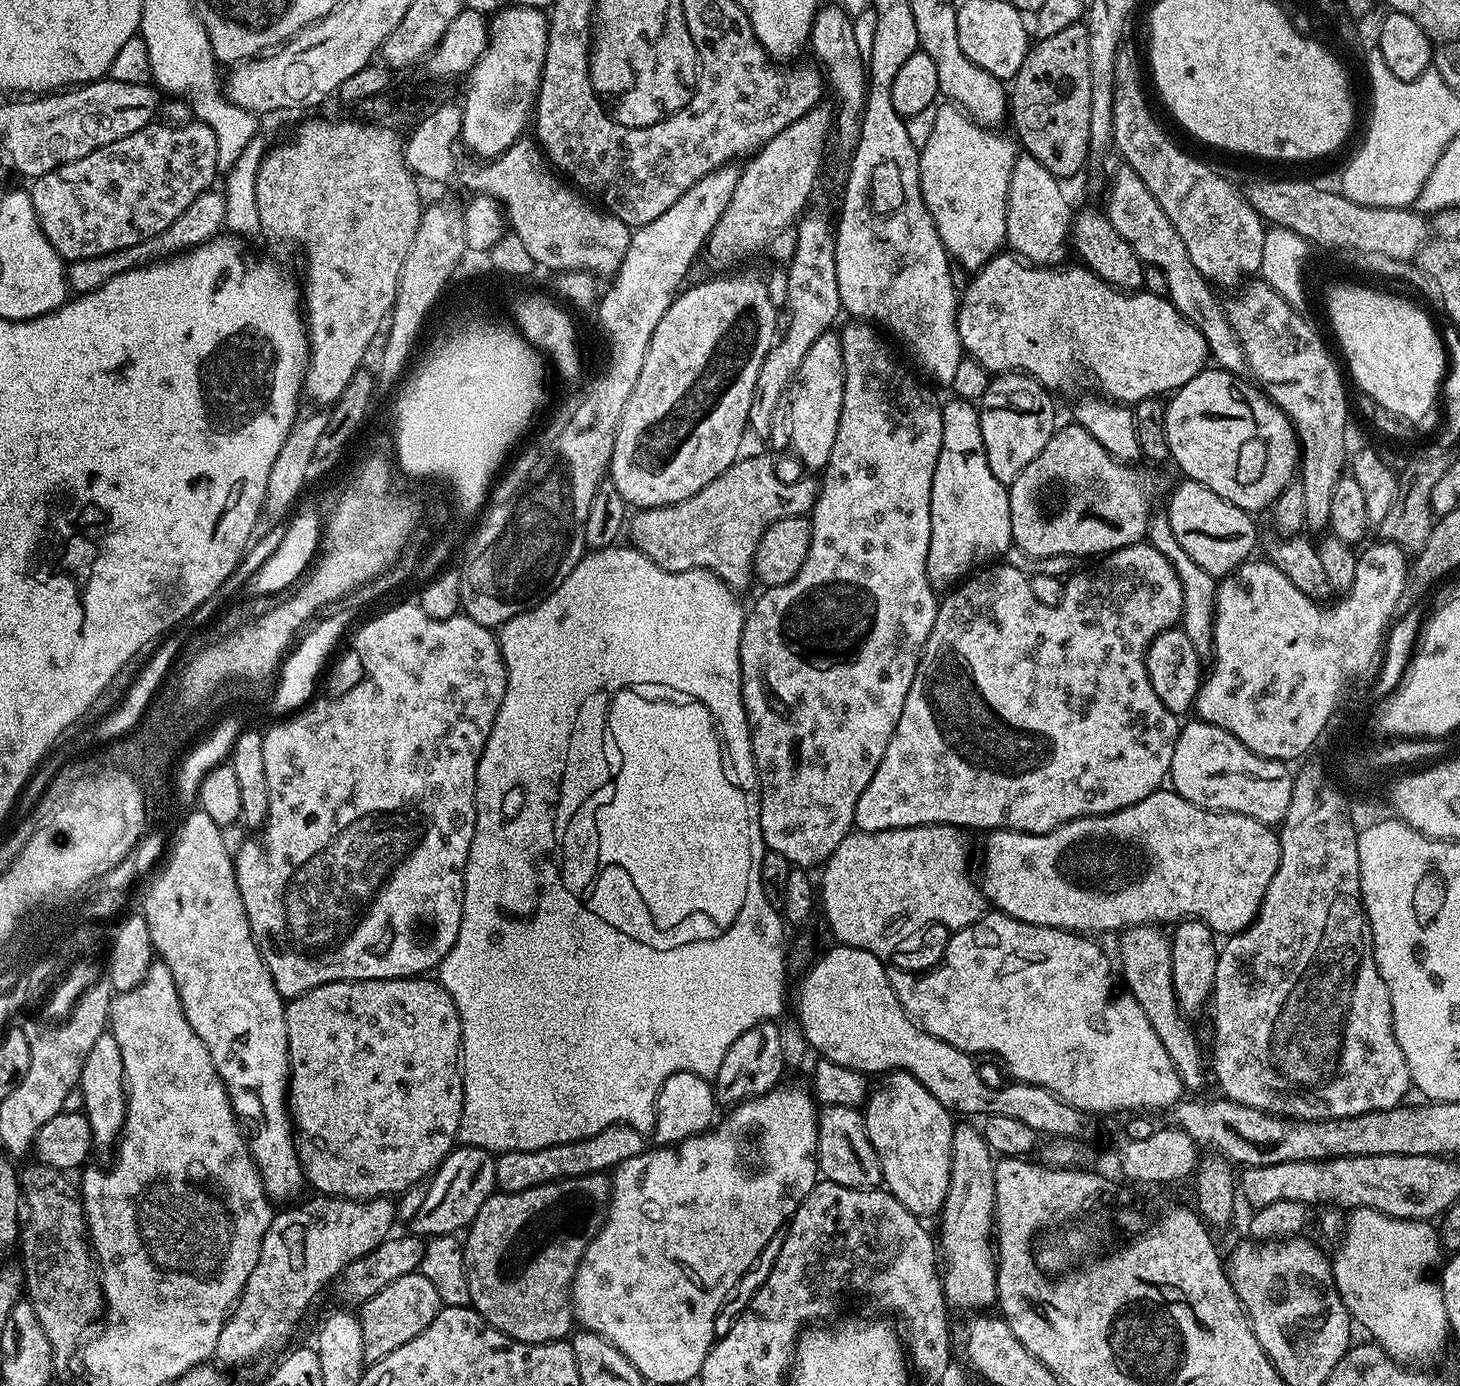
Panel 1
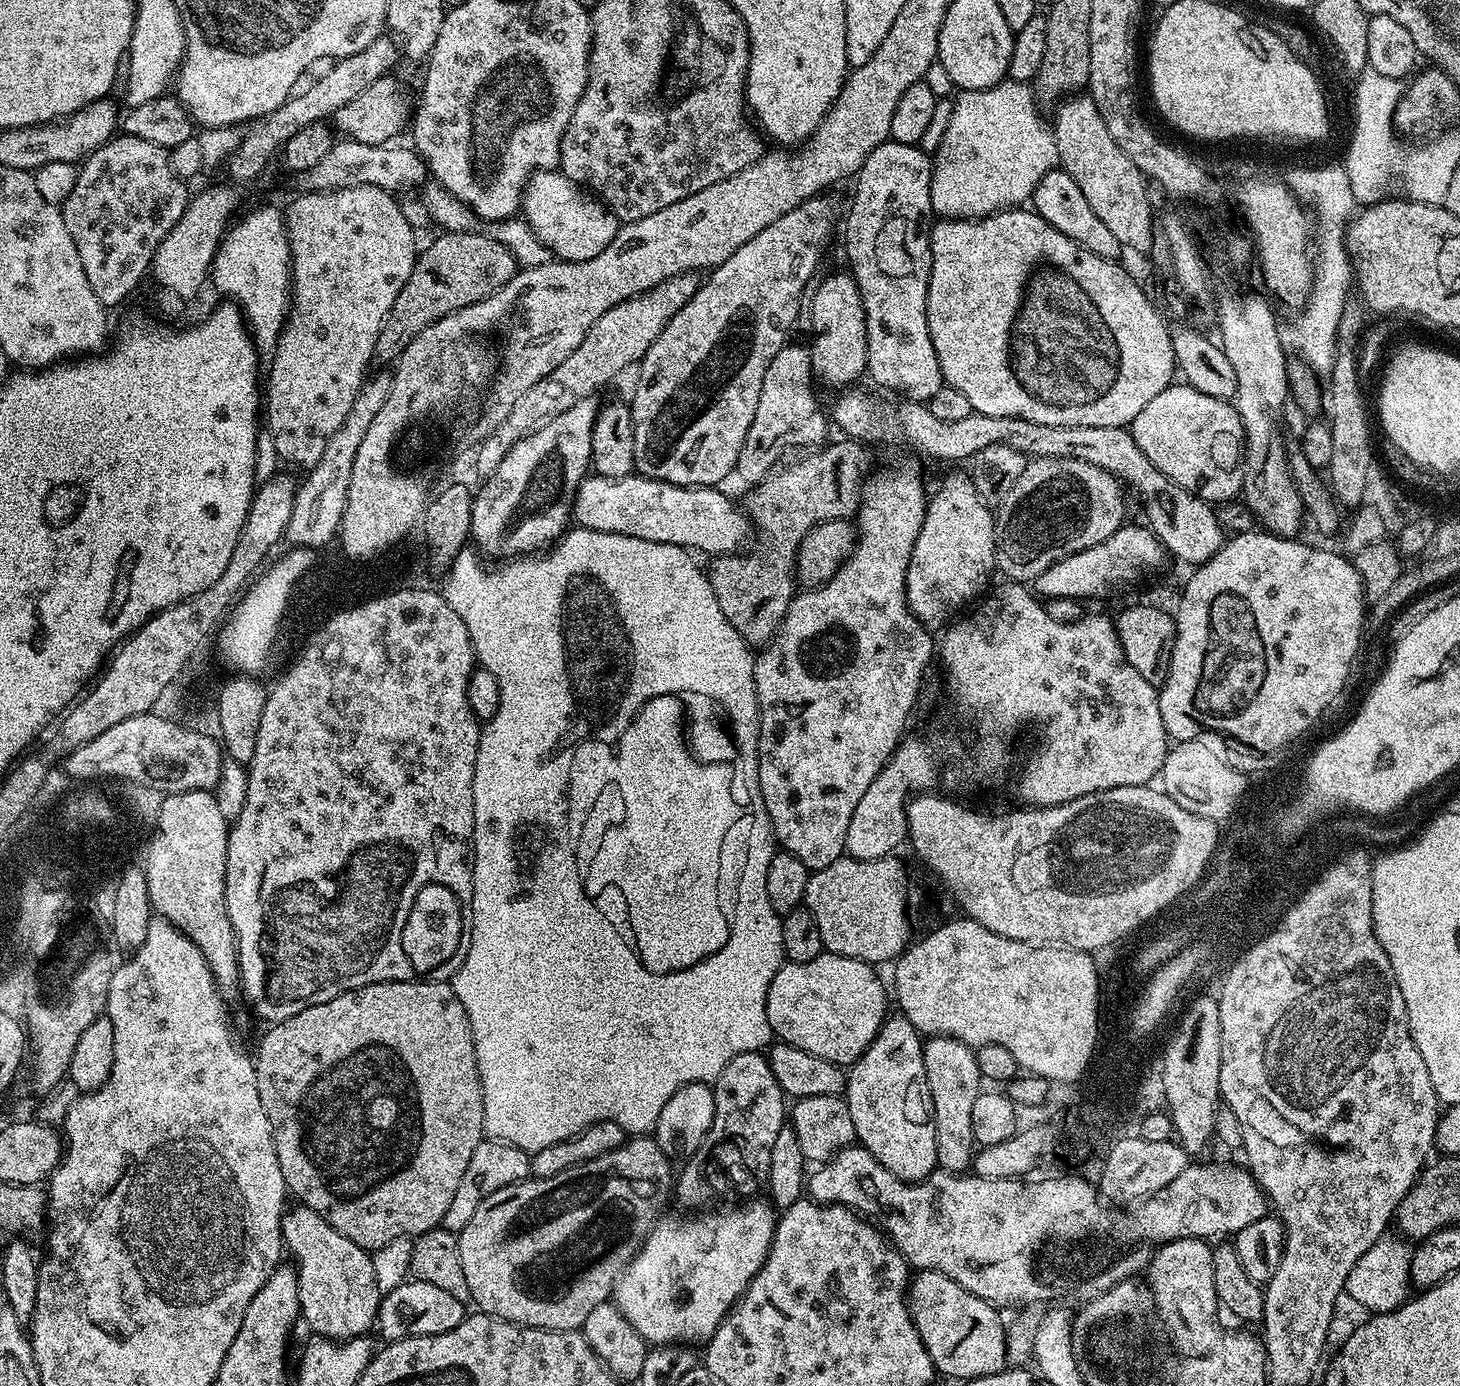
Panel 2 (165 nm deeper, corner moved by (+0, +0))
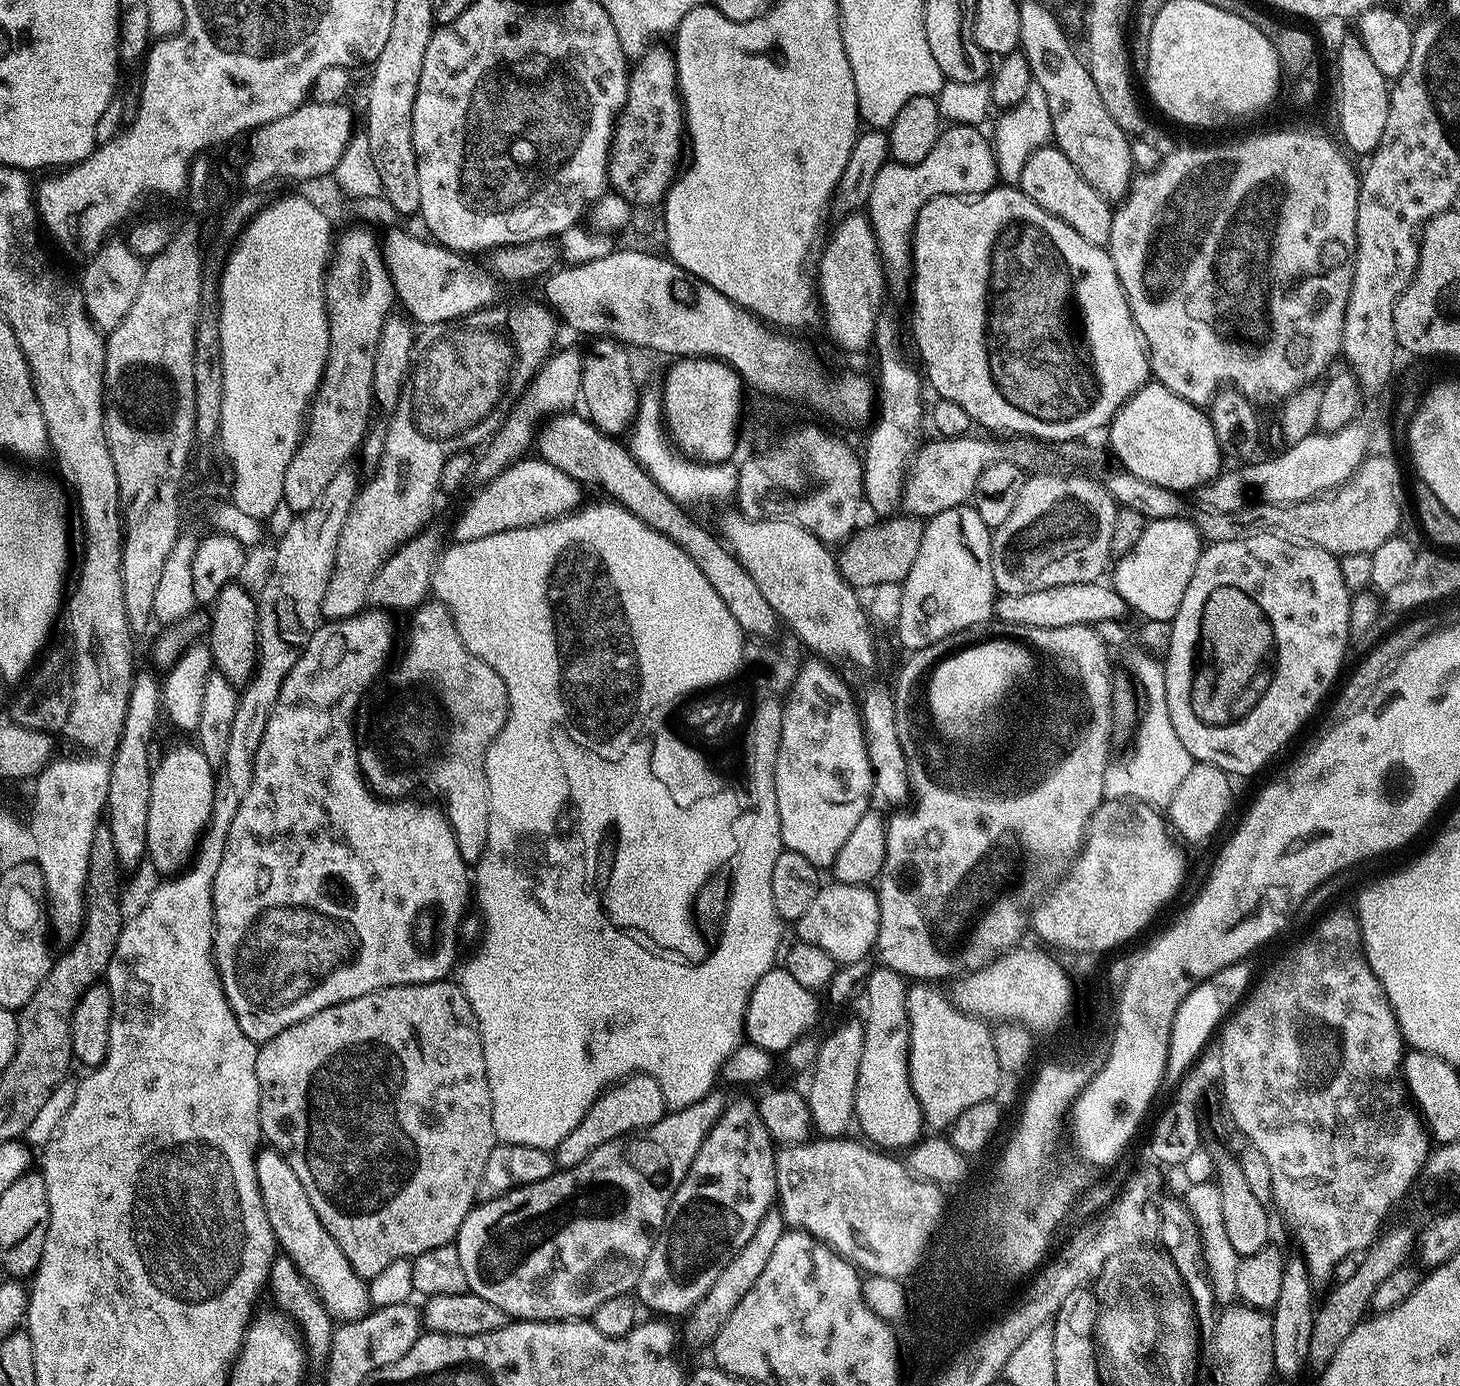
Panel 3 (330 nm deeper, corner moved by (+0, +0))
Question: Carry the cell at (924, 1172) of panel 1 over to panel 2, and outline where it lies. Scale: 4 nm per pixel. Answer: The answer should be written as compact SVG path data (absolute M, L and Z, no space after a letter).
M892 1014L884 1021L879 1034L874 1038L874 1042L870 1042L870 1046L857 1059L855 1064L851 1065L846 1072L846 1099L850 1106L850 1118L854 1118L854 1130L856 1131L857 1141L870 1154L874 1154L874 1158L878 1162L882 1162L882 1166L886 1166L886 1170L890 1170L890 1174L894 1174L899 1180L905 1182L919 1182L927 1180L931 1172L937 1171L936 1163L936 1135L934 1134L934 1102L930 1098L930 1082L926 1082L926 1062L924 1061L924 1040L920 1032L913 1026L903 1014Z

